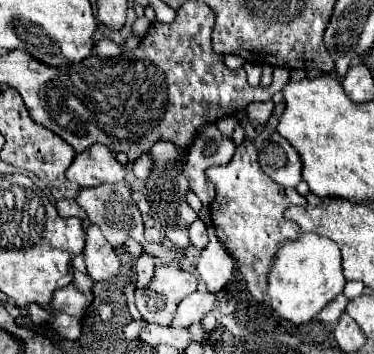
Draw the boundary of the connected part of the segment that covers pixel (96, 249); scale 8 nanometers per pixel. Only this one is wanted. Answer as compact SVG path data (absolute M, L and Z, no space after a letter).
M97 225L85 227L85 265L87 273L93 281L105 281L119 273L119 257L113 247L105 241L101 229Z

